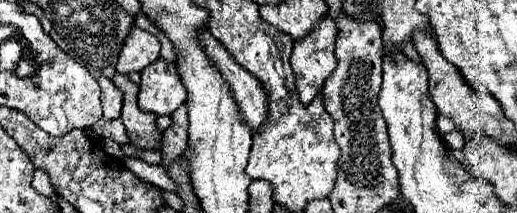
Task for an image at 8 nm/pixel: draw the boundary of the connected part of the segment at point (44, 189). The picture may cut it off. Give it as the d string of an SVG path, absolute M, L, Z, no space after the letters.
M36 169L36 171L34 171L32 187L34 187L40 195L46 195L46 197L54 195L54 189L52 189L52 185L50 185L50 177L48 177L48 173L46 173L44 169Z

